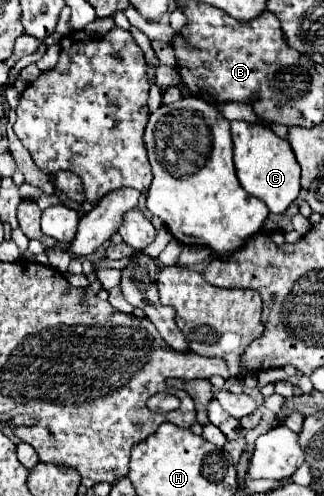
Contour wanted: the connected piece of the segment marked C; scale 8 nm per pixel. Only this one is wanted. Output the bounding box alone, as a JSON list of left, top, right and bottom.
[231,121,301,213]

